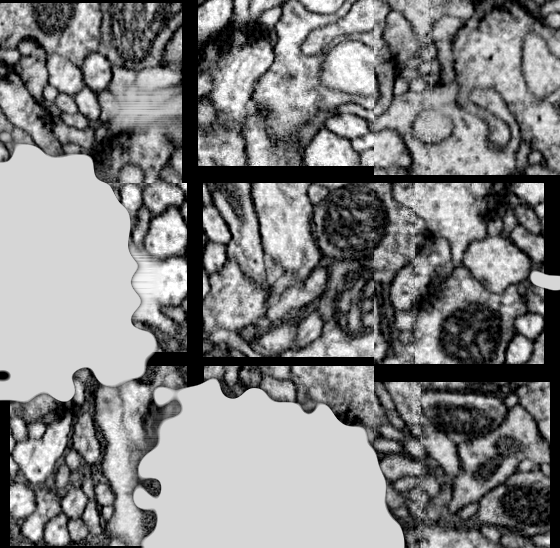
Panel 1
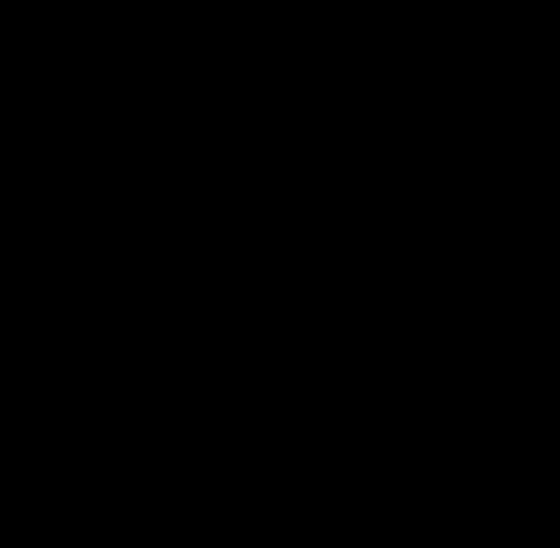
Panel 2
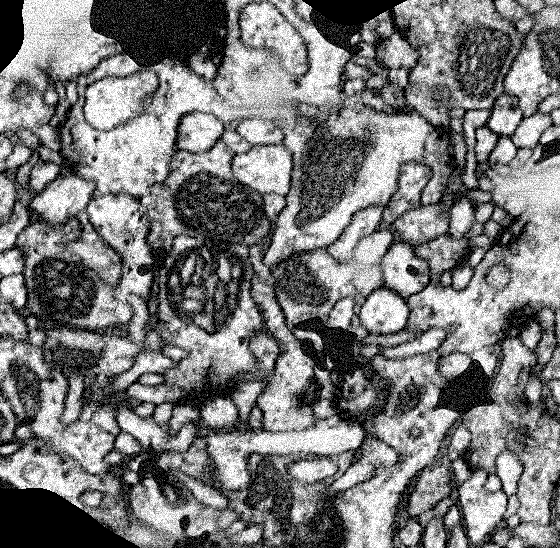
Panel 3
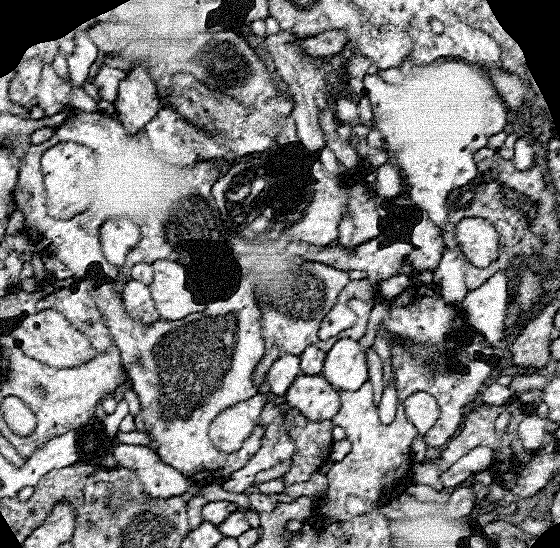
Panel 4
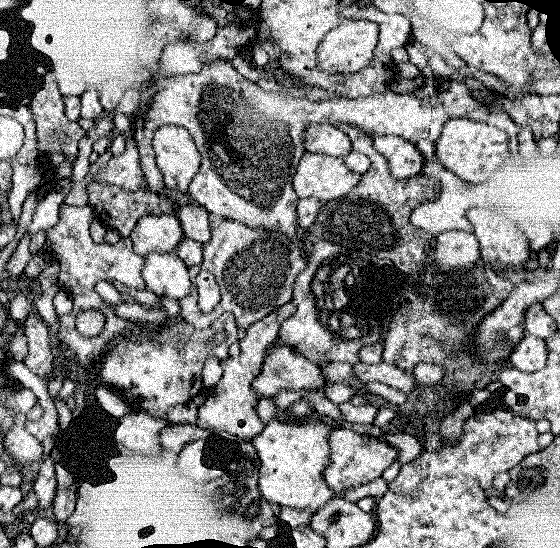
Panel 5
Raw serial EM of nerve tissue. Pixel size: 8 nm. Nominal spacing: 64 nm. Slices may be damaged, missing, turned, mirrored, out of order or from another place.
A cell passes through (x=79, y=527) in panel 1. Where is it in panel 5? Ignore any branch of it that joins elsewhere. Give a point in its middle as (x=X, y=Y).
(x=65, y=502)

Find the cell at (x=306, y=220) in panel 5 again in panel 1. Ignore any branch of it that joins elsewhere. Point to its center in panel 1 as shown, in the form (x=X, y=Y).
(x=316, y=194)

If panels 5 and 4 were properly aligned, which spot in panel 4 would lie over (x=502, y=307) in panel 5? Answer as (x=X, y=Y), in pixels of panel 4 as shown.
(x=190, y=68)

